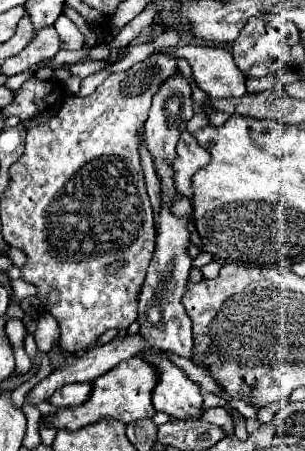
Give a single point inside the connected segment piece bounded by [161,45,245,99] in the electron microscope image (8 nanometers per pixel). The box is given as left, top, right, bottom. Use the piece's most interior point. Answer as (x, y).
(213, 69)

